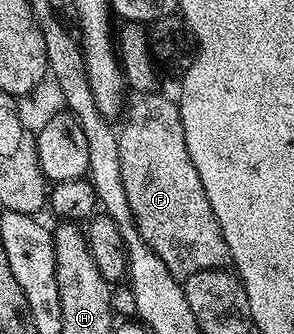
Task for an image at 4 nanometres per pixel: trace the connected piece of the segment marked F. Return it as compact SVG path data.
M143 93L135 97L132 103L130 100L117 127L120 181L124 185L125 197L128 198L136 229L140 231L144 242L161 261L165 261L174 275L186 277L196 275L198 271L218 271L231 263L229 245L213 213L213 205L209 205L209 197L205 193L205 185L201 185L197 165L193 165L193 157L189 157L189 145L185 141L178 102L159 94Z

